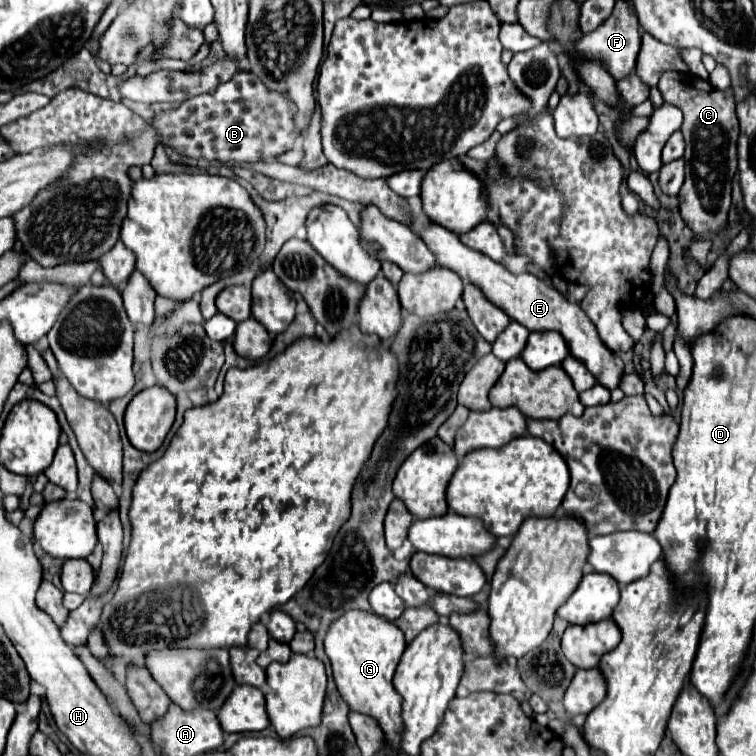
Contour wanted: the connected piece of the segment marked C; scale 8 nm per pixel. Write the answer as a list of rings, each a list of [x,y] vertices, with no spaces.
[[[664,72],[658,88],[664,102],[674,104],[684,112],[680,130],[686,140],[686,180],[678,194],[682,216],[696,234],[718,230],[726,224],[730,208],[730,182],[738,168],[738,118],[734,112],[734,92],[732,88],[714,90],[708,82],[676,72]]]

